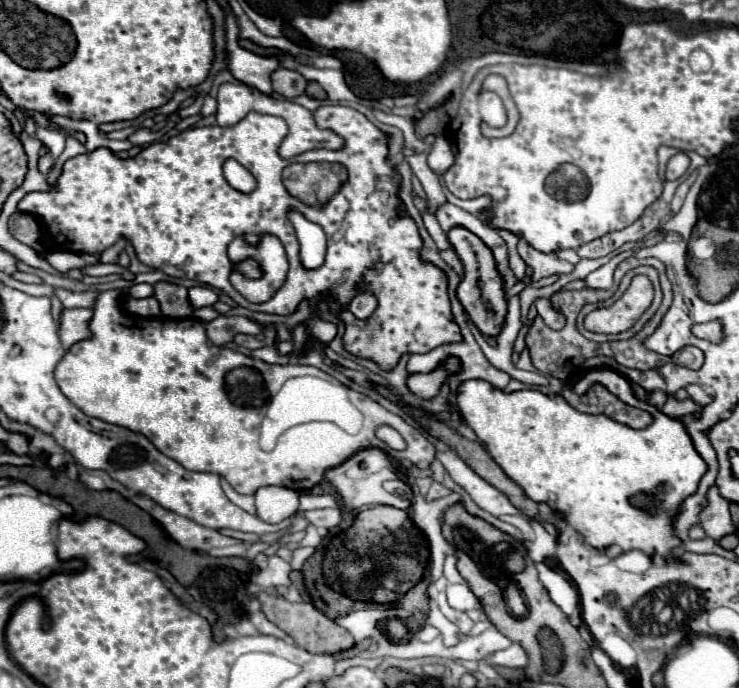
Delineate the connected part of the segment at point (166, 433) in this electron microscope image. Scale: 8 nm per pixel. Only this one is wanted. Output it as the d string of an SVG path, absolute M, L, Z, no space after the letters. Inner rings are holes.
M122 291L98 293L92 307L94 315L88 323L90 337L74 343L60 359L54 371L56 383L60 391L88 417L144 433L158 451L176 459L182 467L190 471L216 473L228 479L238 493L254 495L254 491L264 485L282 485L304 493L318 485L328 469L338 467L364 447L378 447L394 459L412 461L420 469L426 469L434 461L434 445L428 443L412 425L352 389L348 391L350 401L364 415L364 427L360 433L348 435L336 425L310 423L284 431L272 451L262 451L258 445L258 429L264 409L238 407L226 397L224 375L230 369L242 365L258 369L264 375L268 393L276 393L290 377L298 375L322 377L334 385L340 385L340 381L316 367L298 363L270 365L228 347L216 347L208 341L204 323L194 317L182 321L166 317L140 319L138 315L124 311L122 299ZM380 425L394 427L408 447L398 453L386 443L380 443L374 435Z

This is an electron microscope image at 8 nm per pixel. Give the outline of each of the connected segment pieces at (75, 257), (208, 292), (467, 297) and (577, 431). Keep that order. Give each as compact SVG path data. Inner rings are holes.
M50 251L50 253L46 253L46 259L60 273L68 273L74 267L80 267L82 269L82 267L100 263L100 255L92 255L92 253L72 253L72 251Z
M190 287L188 297L190 297L190 303L192 303L194 309L212 307L218 301L218 295L208 287Z
M454 227L448 231L448 239L454 247L454 251L458 253L460 261L464 263L464 277L458 285L458 299L462 303L462 307L466 309L466 313L470 315L470 319L474 321L474 325L490 337L496 337L502 331L504 319L506 319L506 293L504 293L504 281L496 269L496 261L492 251L484 245L484 241L480 237L476 237L472 231L464 229L464 227Z
M592 369L574 385L574 391L586 391L596 381L602 383L624 403L640 409L648 409L654 415L654 423L646 429L632 429L606 415L580 413L572 405L568 405L568 401L562 395L550 397L536 389L504 393L494 385L490 385L488 381L480 381L480 379L464 381L460 385L456 395L456 405L462 417L466 419L466 423L470 425L470 429L476 433L478 441L492 455L492 459L502 467L502 471L514 483L518 483L532 501L546 503L548 507L552 507L552 511L562 517L562 523L570 525L584 537L584 543L588 543L594 549L606 549L610 545L618 545L624 553L638 549L648 557L658 555L662 559L676 559L676 549L682 547L682 541L674 531L674 519L680 513L684 499L696 493L702 475L708 471L708 465L696 451L684 423L680 419L662 413L660 409L652 407L646 401L640 401L632 391L630 381L620 373L612 369ZM658 483L668 483L672 491L658 493L656 491ZM632 495L636 495L636 501L640 501L650 509L646 511L636 509L628 501Z

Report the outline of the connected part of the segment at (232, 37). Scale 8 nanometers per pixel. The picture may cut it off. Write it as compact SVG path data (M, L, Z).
M228 13L226 17L226 49L228 49L228 67L232 71L232 75L262 91L262 93L272 93L272 85L270 85L270 73L280 65L280 61L276 57L262 57L256 53L250 53L246 49L242 49L238 45L238 29L236 29L236 17L234 13Z

